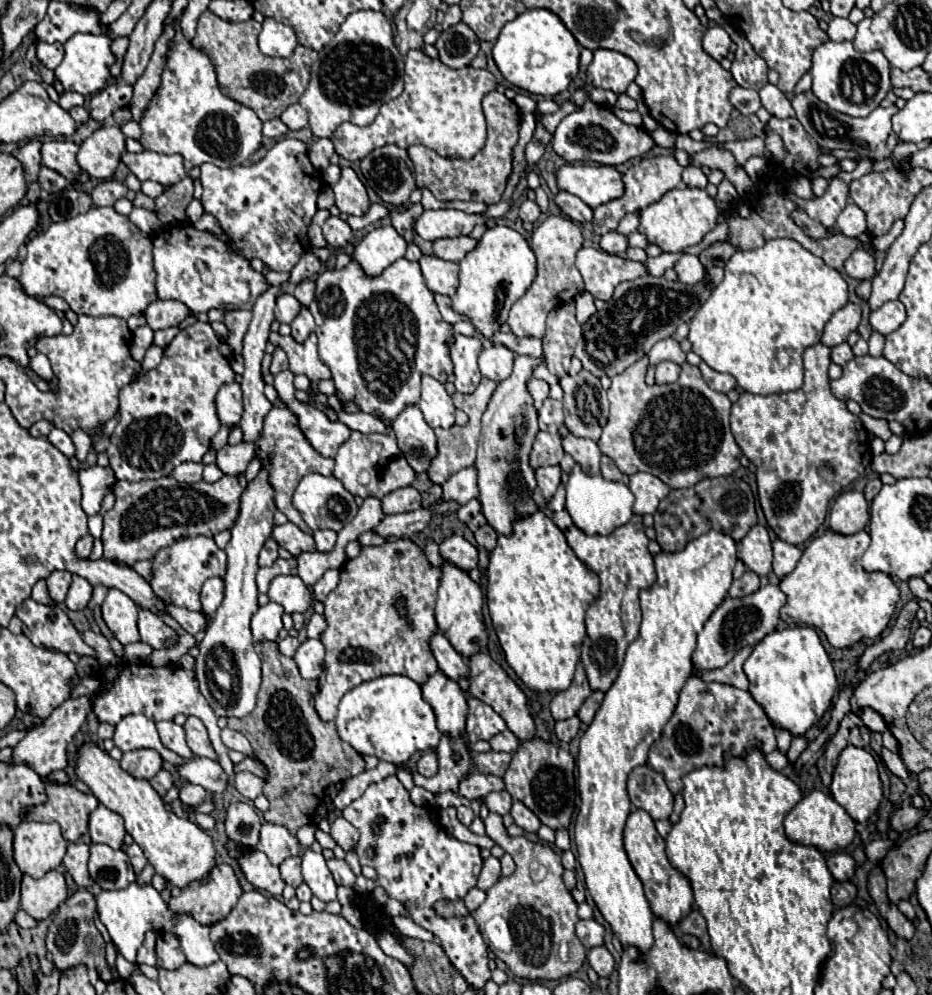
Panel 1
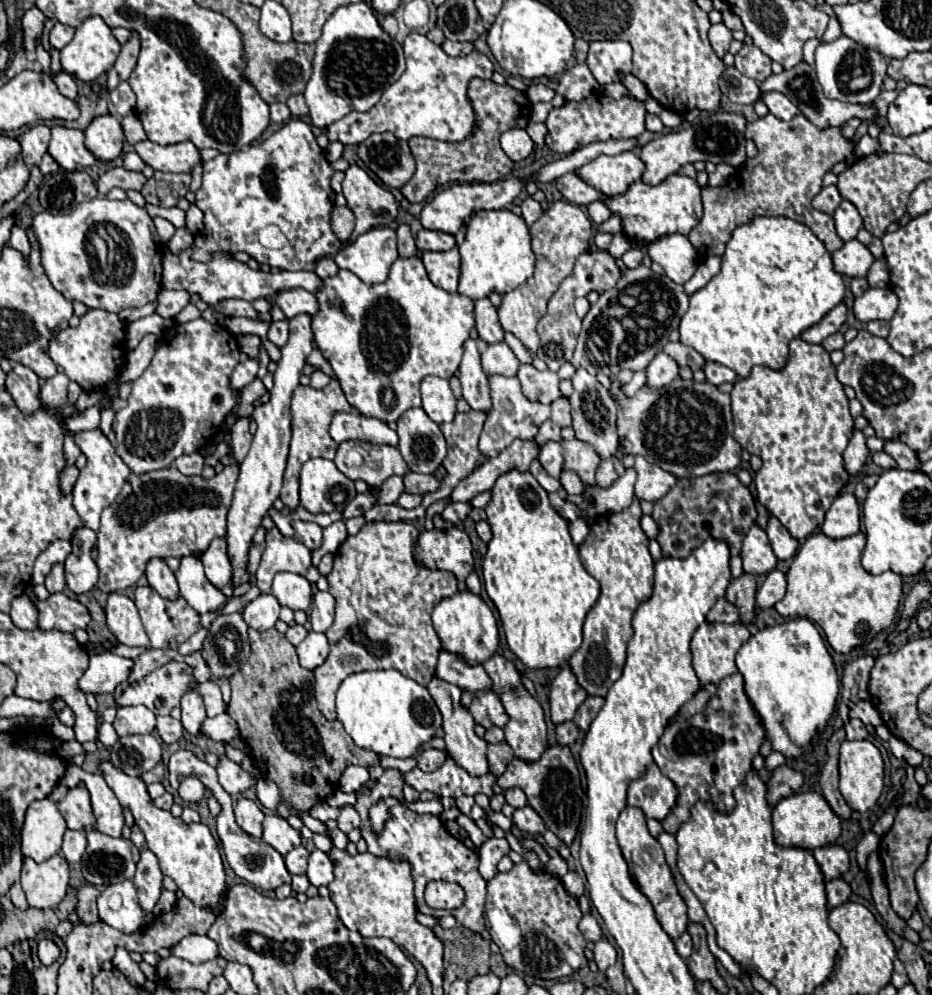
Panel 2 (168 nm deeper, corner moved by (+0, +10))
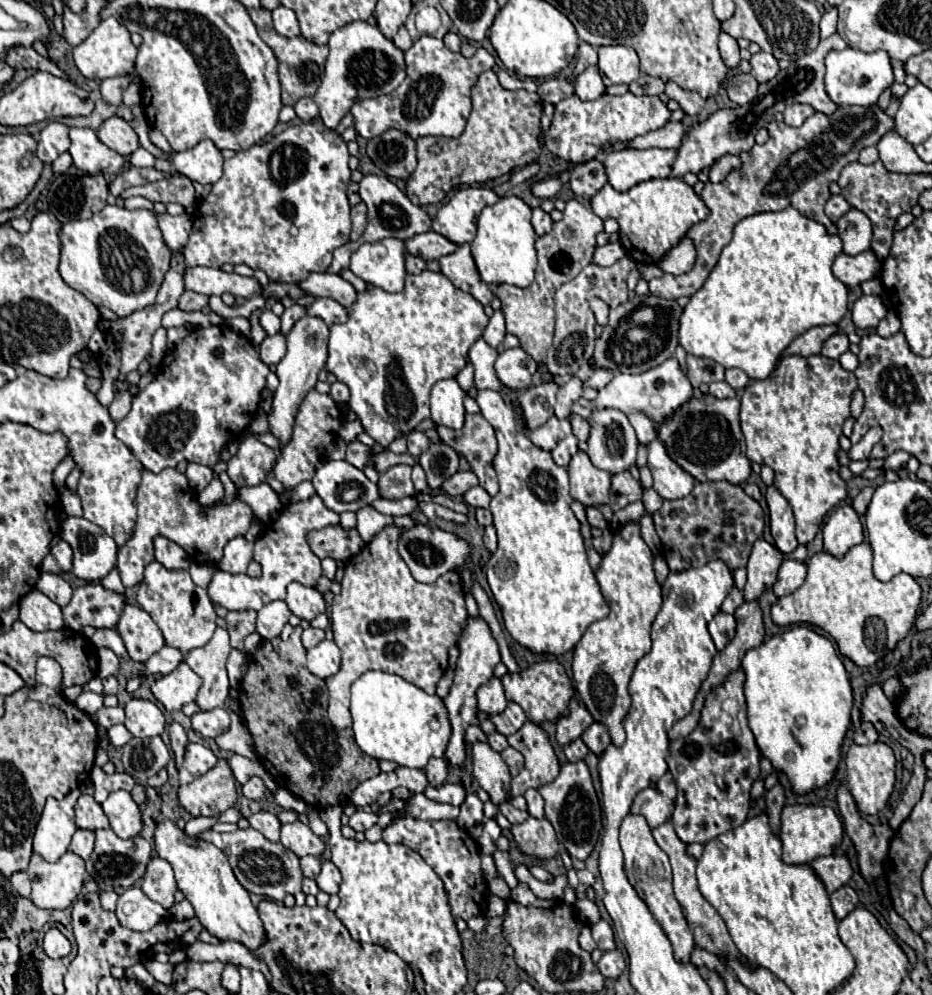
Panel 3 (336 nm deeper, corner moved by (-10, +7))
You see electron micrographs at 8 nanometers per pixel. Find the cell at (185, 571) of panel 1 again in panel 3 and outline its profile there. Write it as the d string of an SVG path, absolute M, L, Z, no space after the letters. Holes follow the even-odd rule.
M313 493L305 501L287 505L273 523L265 525L267 529L255 541L253 558L263 567L261 579L253 579L244 574L233 575L219 570L213 575L211 585L207 587L211 601L227 607L229 611L247 611L247 609L259 611L263 605L271 601L285 599L285 589L291 581L299 581L301 585L315 587L317 579L321 577L321 561L311 551L307 535L319 527L323 529L327 525L337 525L337 523L339 523L339 515L331 513L331 509L327 509L323 501L319 501L317 493Z

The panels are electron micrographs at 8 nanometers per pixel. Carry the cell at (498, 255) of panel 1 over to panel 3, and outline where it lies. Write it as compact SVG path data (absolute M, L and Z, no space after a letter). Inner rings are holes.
M505 195L495 205L485 207L477 219L477 237L471 243L471 251L485 283L499 285L509 283L527 287L535 279L537 255L535 255L535 231L531 225L531 207L517 195Z

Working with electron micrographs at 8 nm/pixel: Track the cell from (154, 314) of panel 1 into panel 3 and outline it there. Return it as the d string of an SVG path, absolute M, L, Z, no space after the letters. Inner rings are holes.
M185 291L179 299L179 309L183 311L201 311L209 303L207 295L195 293L195 291Z

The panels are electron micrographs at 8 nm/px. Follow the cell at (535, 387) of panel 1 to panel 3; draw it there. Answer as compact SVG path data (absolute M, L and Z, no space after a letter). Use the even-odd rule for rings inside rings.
M541 383L525 389L515 401L517 407L523 415L523 421L527 423L527 431L533 431L553 415L553 405L555 405L555 395L557 395L557 385L551 383Z

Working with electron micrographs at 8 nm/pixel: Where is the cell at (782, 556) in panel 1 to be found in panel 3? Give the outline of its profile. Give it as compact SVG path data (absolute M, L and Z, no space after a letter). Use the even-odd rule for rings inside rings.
M771 485L767 487L767 505L769 505L769 515L771 515L771 535L775 539L775 547L789 555L795 551L797 537L795 537L795 521L793 521L793 511L787 499Z

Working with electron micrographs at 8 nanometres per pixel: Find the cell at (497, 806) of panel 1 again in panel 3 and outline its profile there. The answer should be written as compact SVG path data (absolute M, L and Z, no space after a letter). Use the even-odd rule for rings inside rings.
M527 789L525 791L525 799L527 799L527 811L529 811L529 815L535 817L535 819L543 819L545 817L545 813L543 813L545 801L543 801L541 793L537 789Z

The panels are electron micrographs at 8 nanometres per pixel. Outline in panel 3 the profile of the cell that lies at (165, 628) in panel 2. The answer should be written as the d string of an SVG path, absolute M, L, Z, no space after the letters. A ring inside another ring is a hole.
M151 561L145 569L145 577L137 591L137 603L141 605L143 611L151 615L151 619L163 631L165 643L181 649L183 653L189 653L195 647L203 647L217 629L215 625L217 615L211 599L207 597L207 589L197 587L191 581L187 569L173 571L159 565L159 561Z

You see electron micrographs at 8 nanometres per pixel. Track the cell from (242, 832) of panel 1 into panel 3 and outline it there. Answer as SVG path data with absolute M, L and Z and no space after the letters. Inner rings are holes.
M259 811L255 815L249 817L249 823L253 829L257 829L259 833L263 833L269 841L279 841L279 829L281 823L277 819L277 815L269 813L269 811Z

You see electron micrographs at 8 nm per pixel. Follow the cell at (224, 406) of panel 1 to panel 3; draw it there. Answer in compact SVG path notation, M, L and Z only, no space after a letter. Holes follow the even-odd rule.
M277 331L275 335L267 335L263 339L263 343L259 345L259 353L261 353L261 359L267 363L267 365L277 365L283 355L285 355L285 333L283 331Z

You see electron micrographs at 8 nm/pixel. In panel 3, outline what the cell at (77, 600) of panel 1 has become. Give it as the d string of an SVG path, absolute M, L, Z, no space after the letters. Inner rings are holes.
M59 511L59 537L73 549L73 573L83 581L101 581L117 561L117 545L101 527L87 521L85 517L71 517Z

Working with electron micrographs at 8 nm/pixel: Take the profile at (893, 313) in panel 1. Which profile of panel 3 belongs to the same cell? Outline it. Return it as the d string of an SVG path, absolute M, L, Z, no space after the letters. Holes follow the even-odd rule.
M861 295L851 309L853 323L859 329L875 329L879 321L887 315L887 307L877 295Z

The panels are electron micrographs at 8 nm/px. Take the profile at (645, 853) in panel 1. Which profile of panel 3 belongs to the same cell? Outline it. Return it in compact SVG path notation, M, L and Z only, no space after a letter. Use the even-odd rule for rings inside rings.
M627 815L621 823L621 835L619 835L619 843L625 855L625 873L629 883L643 893L643 901L649 907L651 915L657 919L657 923L661 925L661 929L665 931L665 935L669 937L671 945L673 945L673 953L675 959L679 963L689 963L691 951L695 949L693 943L693 933L687 925L687 919L683 917L683 909L679 905L679 901L673 895L673 885L671 885L671 865L669 865L669 857L667 853L655 843L651 829L645 821L643 815Z

